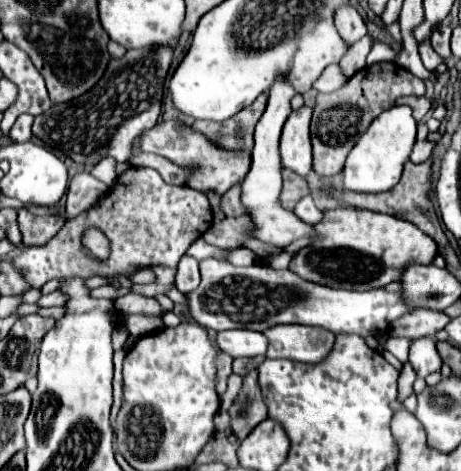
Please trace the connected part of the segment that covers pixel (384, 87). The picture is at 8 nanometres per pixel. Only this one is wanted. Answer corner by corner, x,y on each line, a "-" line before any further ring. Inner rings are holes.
385,63
371,65
365,71
355,73
349,83
339,91
333,91
321,99
317,95
317,105
313,109
311,121
311,141
313,141
313,171
319,175
337,175
349,151
353,149
359,135
371,125
371,121
385,109
395,105
397,97
403,95
425,95
425,85
415,75
385,75

